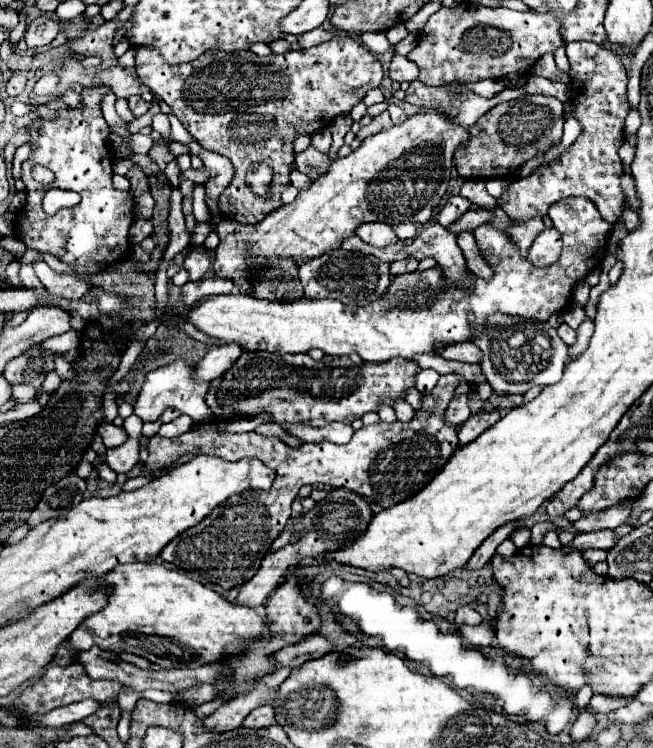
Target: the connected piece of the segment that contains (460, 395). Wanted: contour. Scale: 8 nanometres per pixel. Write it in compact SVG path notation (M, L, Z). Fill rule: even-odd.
M462 383L462 385L456 389L456 397L452 399L452 403L448 405L448 409L446 409L446 413L444 413L444 419L448 419L448 423L452 423L456 429L470 419L468 391L470 391L470 385L468 385L468 383Z

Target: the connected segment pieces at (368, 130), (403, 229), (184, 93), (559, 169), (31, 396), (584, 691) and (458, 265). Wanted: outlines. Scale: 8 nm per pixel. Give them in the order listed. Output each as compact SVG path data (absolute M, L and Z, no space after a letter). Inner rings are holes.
M380 113L378 117L374 117L374 119L372 119L372 123L370 123L370 125L362 127L362 129L360 129L360 133L358 133L356 137L358 137L360 141L364 141L366 137L370 137L370 135L374 135L374 133L382 131L382 129L388 129L390 125L392 125L390 115L388 115L388 113Z
M402 223L402 225L394 225L392 229L396 231L396 237L398 237L400 241L406 241L406 239L414 237L414 235L416 235L416 231L418 231L418 227L416 227L414 223Z
M332 37L330 41L316 45L312 49L304 51L288 51L284 55L268 55L258 57L252 51L240 51L240 53L224 53L224 51L206 51L200 55L194 63L180 63L170 65L164 61L160 51L154 47L140 47L136 53L136 75L140 83L144 83L154 95L158 95L162 101L166 101L174 115L180 119L180 123L194 135L194 139L208 151L220 153L228 157L236 169L236 175L230 183L230 187L220 195L220 211L238 221L238 223L258 223L268 213L276 211L282 201L278 201L280 193L290 185L290 171L294 169L294 153L292 153L292 141L300 133L316 133L318 129L330 127L330 123L342 115L350 113L350 109L360 103L370 89L380 87L380 61L356 39L352 37ZM278 79L286 79L286 91ZM250 163L268 163L274 169L274 181L270 185L272 199L260 199L252 193L252 189L246 185L244 177L250 167Z
M580 43L580 57L576 57L576 63L572 61L570 65L572 65L570 103L574 109L574 117L582 125L582 133L558 159L538 167L528 177L512 181L504 189L502 197L498 199L498 205L512 219L522 221L534 215L546 215L550 205L566 197L584 197L592 201L598 207L602 219L608 219L608 223L616 223L622 215L624 193L620 189L622 161L618 157L618 149L624 143L622 129L624 119L630 111L626 97L626 83L628 83L626 71L616 55L594 43ZM618 65L620 65L620 83L618 83Z
M14 385L14 401L16 403L28 403L38 399L38 389L32 385Z
M586 681L586 685L578 691L578 695L574 697L574 705L578 705L578 707L586 707L588 703L590 703L590 699L592 699L592 687L590 687L590 681Z
M440 223L426 225L416 241L408 245L410 255L416 257L418 261L432 257L436 265L446 273L448 283L460 283L462 287L468 287L472 291L472 279L468 279L468 269L464 255L456 243L456 235L450 233L446 227Z

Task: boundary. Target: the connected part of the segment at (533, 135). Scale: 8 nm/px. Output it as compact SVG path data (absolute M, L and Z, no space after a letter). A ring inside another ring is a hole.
M524 95L522 99L496 105L474 127L470 127L470 139L454 151L454 163L456 163L460 177L470 179L470 181L510 179L528 159L546 151L552 143L560 141L562 125L564 125L562 111L564 111L564 105L556 97L548 97L548 95Z

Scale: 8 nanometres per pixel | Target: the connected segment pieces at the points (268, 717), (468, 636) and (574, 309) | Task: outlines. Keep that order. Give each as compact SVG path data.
M262 705L262 707L256 707L246 719L244 719L244 727L250 727L250 729L264 729L264 727L270 727L274 723L274 709L270 705Z
M480 623L480 625L460 625L462 637L472 643L474 647L490 647L494 643L494 625Z
M572 301L566 309L564 309L564 323L568 323L574 331L580 327L580 323L586 319L586 313L584 313L584 307L576 301Z

